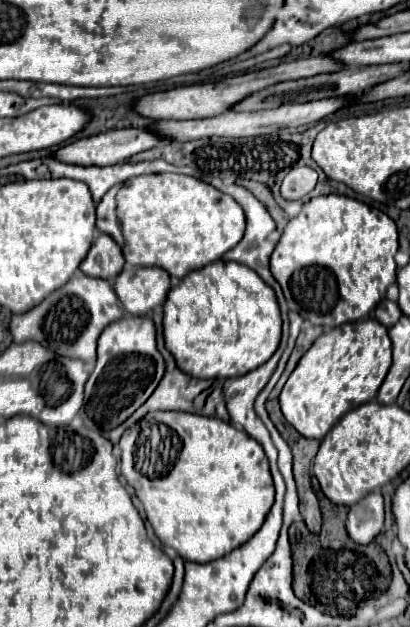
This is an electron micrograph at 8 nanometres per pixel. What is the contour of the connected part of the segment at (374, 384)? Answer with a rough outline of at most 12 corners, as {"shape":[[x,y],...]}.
{"shape":[[388,330],[324,332],[280,392],[284,418],[322,440],[370,402],[392,364]]}

